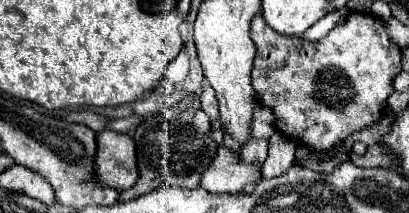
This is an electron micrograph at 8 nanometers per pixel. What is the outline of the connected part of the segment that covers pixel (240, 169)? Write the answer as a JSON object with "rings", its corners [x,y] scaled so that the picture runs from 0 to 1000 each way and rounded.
{"rings":[[[538,695],[518,770],[499,798],[489,836],[489,883],[518,911],[577,911],[606,854],[631,854],[636,798],[601,779],[577,723],[553,695]]]}

